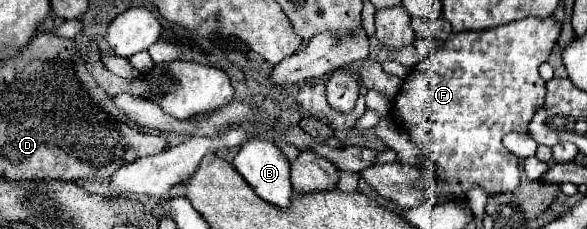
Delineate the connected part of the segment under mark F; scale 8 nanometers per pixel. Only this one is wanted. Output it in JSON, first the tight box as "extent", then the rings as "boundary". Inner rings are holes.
{"extent":[394,18,562,200],"boundary":[[[524,18],[492,30],[450,34],[442,46],[412,68],[394,104],[398,122],[426,158],[422,180],[428,186],[440,182],[450,196],[464,200],[466,190],[472,186],[482,186],[488,194],[502,194],[520,184],[522,170],[518,168],[518,158],[502,146],[502,136],[508,132],[526,132],[524,126],[532,120],[536,108],[542,106],[546,92],[538,66],[546,62],[560,30],[562,26],[554,18]]]}

